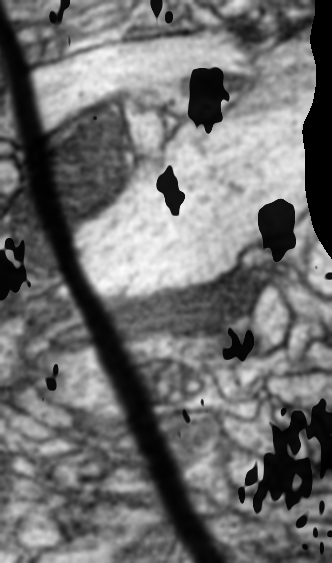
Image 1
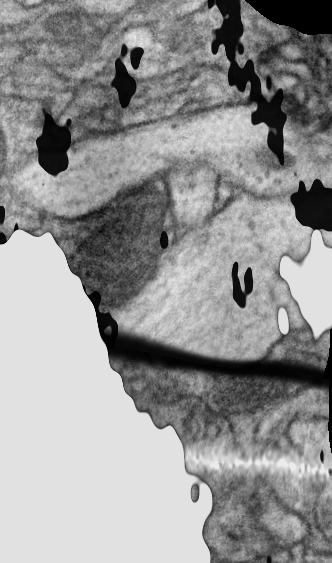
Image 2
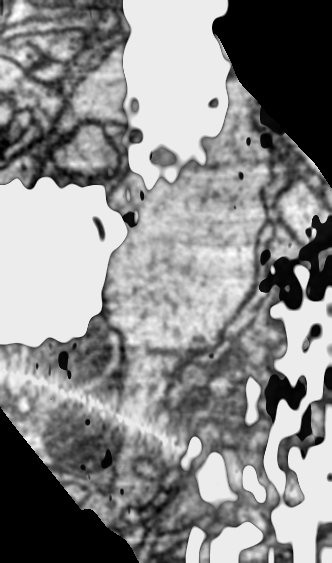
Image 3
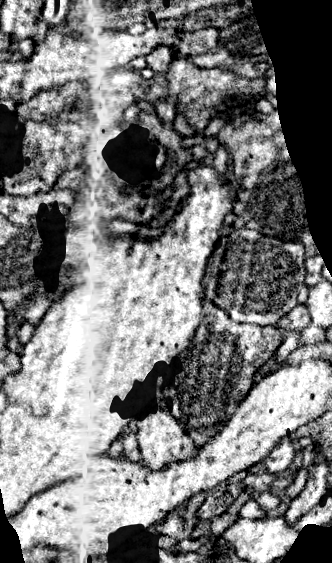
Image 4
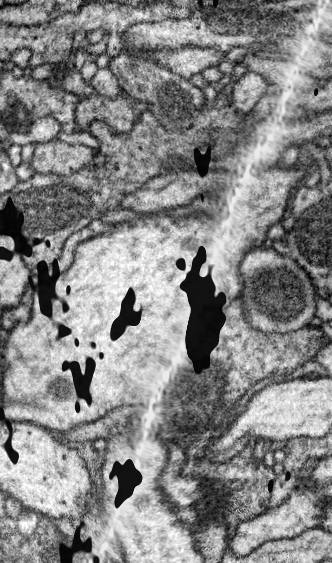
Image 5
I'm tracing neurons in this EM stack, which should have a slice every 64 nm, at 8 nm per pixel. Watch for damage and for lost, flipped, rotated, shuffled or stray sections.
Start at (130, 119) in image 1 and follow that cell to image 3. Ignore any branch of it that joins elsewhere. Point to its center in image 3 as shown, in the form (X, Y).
(88, 150)

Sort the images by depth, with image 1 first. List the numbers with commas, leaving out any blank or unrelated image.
1, 2, 4, 3, 5

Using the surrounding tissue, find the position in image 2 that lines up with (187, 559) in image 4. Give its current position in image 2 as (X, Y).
(213, 60)

